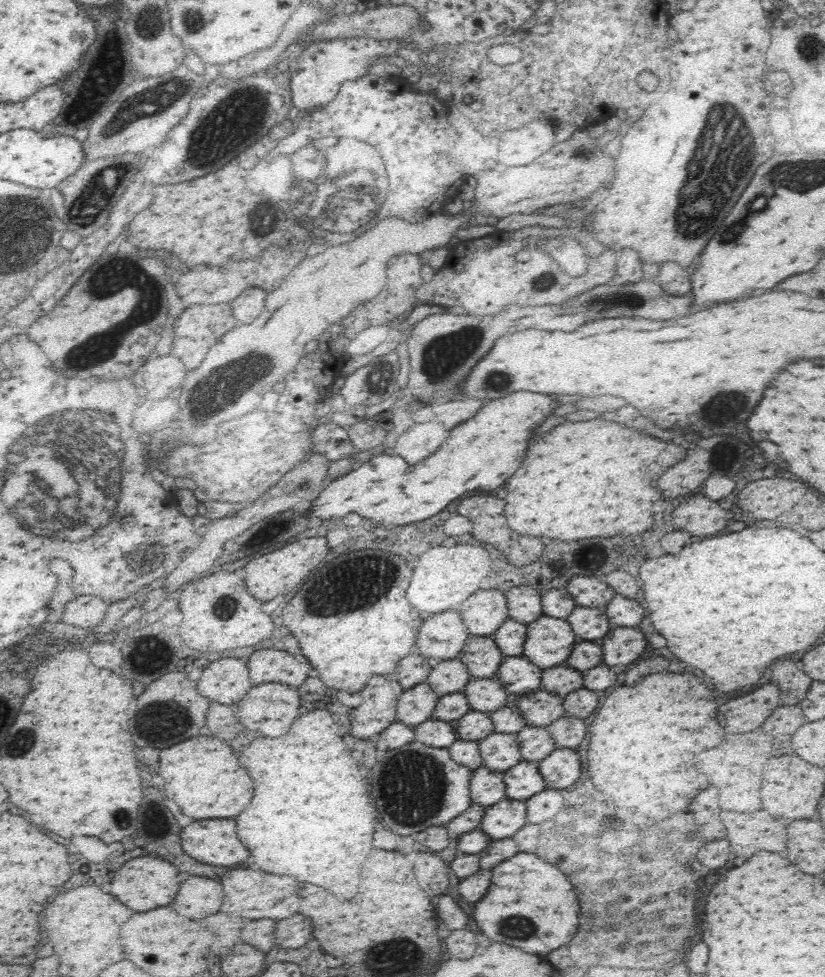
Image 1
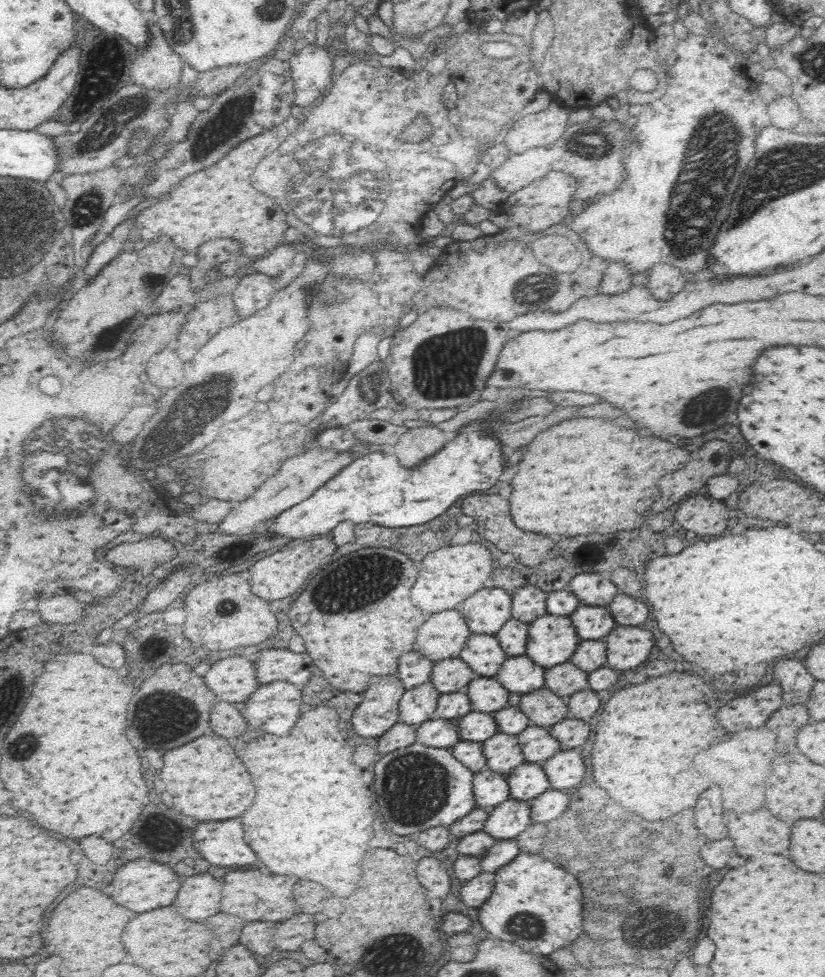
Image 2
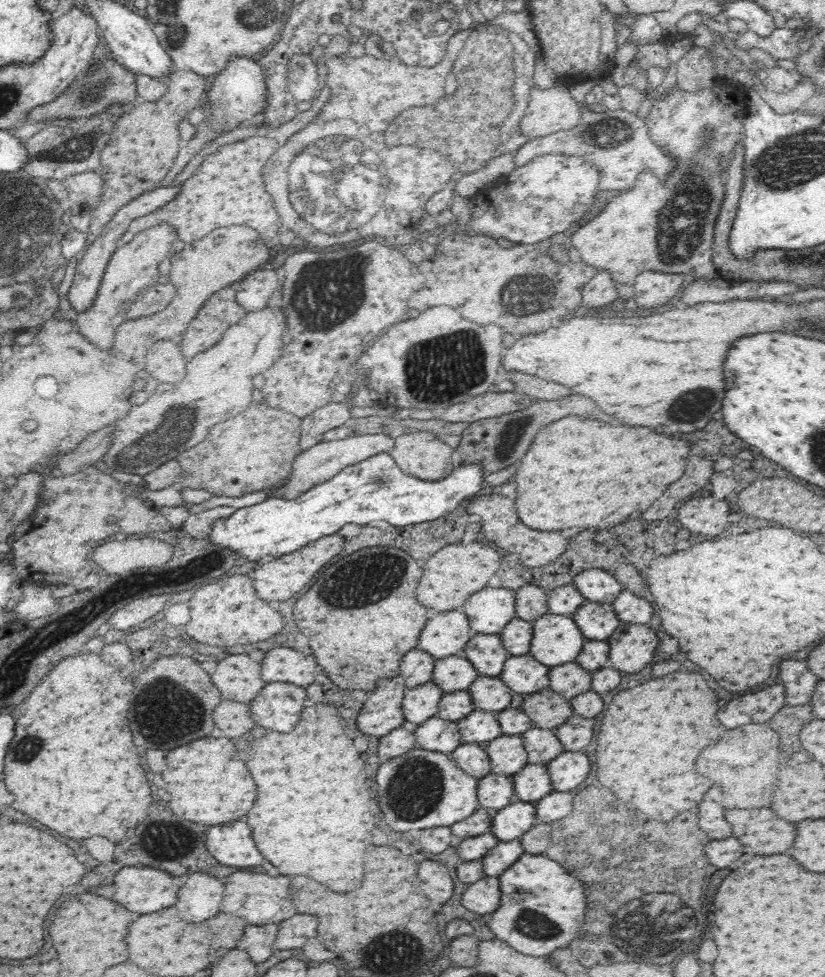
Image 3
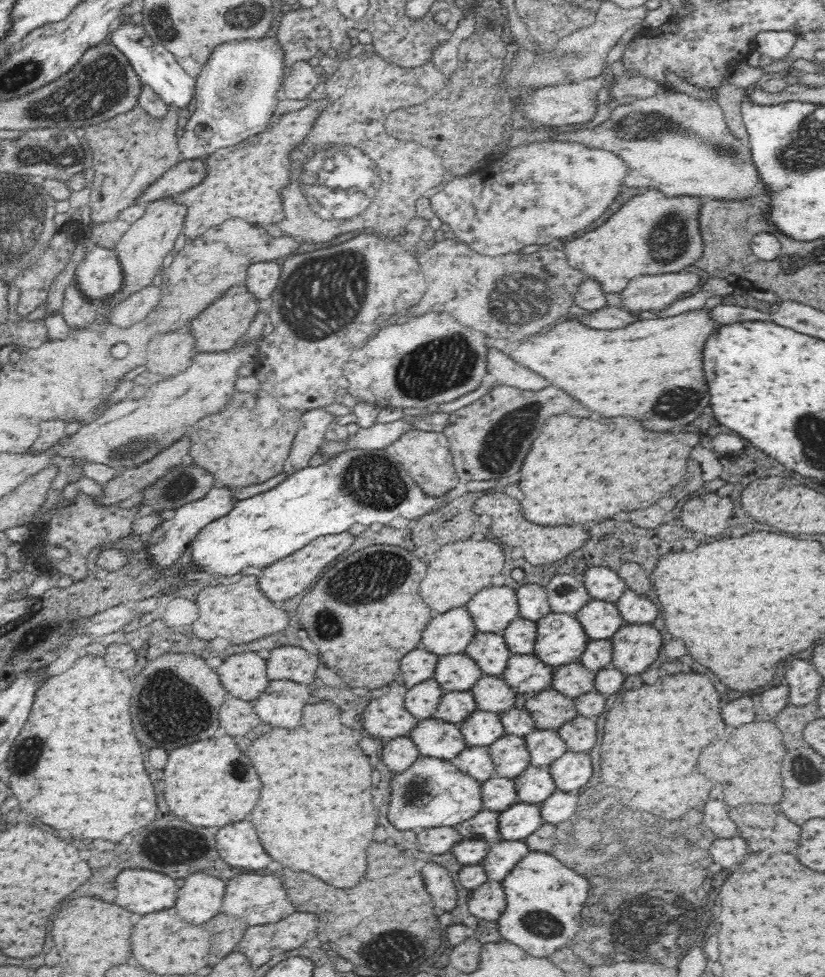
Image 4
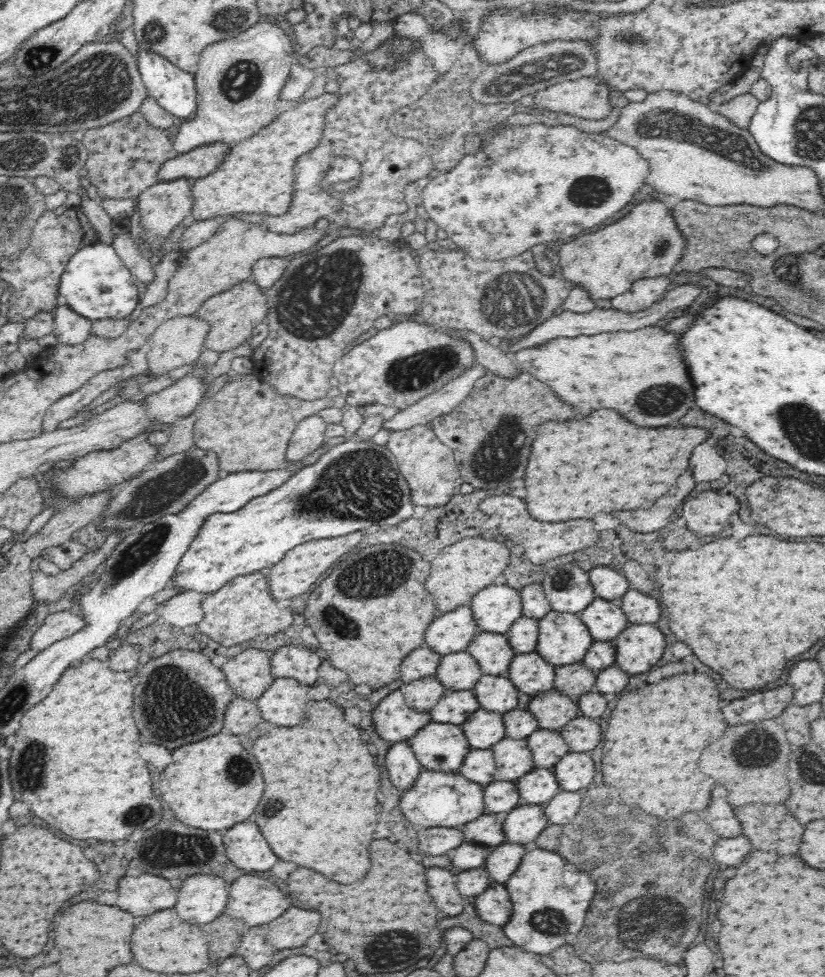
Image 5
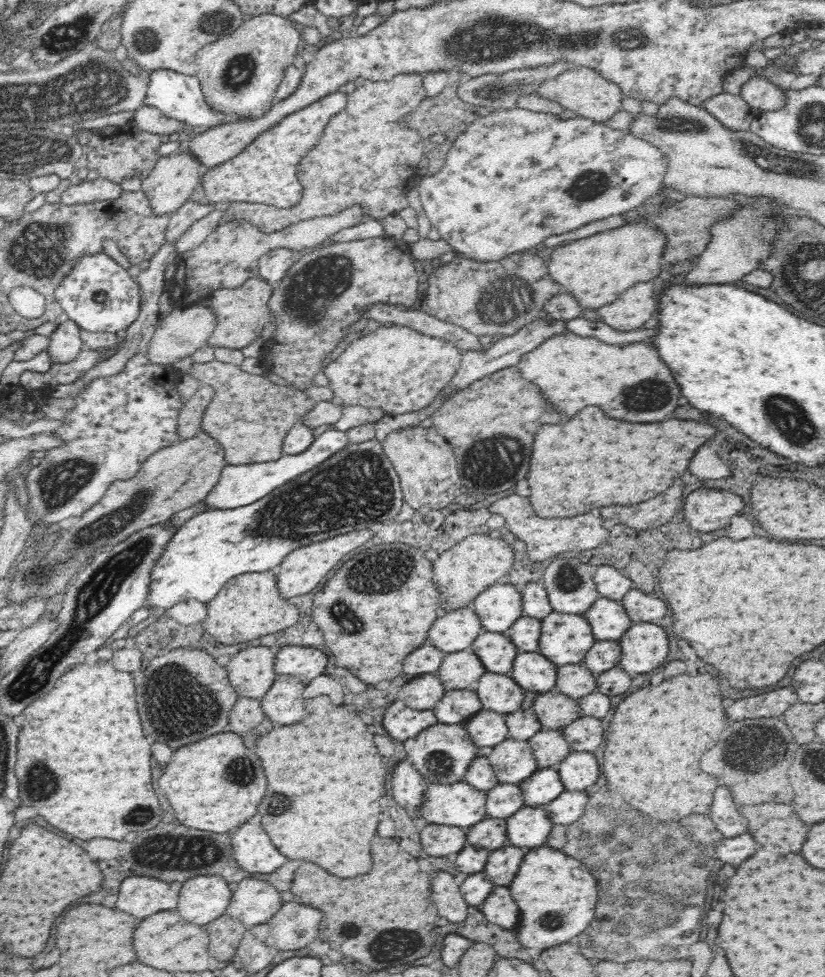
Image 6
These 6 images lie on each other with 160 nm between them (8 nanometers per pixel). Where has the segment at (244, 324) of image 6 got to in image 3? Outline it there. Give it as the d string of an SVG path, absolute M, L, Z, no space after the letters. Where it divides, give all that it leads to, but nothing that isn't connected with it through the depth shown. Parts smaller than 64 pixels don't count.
M222 288L218 294L208 298L180 340L184 356L194 356L214 346L226 329L246 316L246 310L236 302L234 296L236 292L232 288Z

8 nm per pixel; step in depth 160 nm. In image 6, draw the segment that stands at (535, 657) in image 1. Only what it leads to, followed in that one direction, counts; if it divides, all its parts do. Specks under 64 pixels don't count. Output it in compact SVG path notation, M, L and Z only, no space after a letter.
M552 611L541 619L540 654L557 666L582 663L597 639L581 615Z

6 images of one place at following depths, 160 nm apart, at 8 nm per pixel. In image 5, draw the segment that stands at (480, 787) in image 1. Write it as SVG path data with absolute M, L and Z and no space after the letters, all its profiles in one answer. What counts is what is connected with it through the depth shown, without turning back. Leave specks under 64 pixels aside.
M494 780L485 785L483 799L486 804L484 810L490 814L506 814L522 803L517 783L506 780Z

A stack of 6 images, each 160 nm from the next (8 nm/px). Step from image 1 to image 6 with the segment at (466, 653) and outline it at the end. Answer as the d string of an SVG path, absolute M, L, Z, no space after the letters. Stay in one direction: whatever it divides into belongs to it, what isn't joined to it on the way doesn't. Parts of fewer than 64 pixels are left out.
M484 631L468 649L482 661L485 671L506 674L518 654L518 648L505 633Z

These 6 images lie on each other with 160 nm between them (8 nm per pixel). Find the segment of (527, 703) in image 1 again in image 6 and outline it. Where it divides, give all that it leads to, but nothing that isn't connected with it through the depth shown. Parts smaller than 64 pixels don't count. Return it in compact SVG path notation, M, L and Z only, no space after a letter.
M548 691L536 698L532 712L538 716L542 728L562 730L576 718L580 718L580 706L576 700L560 691Z

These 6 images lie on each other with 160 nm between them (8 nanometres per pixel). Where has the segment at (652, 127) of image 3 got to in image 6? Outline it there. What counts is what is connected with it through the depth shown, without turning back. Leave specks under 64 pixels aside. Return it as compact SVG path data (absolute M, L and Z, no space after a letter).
M636 218L633 222L619 227L598 232L586 238L559 244L550 254L548 264L552 280L559 282L563 292L572 293L582 308L600 308L604 304L614 302L620 294L626 292L636 282L653 281L661 273L660 259L667 245L666 235L654 225L648 225L644 218Z

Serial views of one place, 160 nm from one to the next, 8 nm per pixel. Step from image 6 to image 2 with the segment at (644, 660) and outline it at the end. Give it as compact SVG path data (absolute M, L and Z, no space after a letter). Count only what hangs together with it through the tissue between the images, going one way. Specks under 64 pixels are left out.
M618 626L606 636L608 646L608 666L618 670L628 670L642 664L650 648L654 646L654 636L648 630L636 626Z

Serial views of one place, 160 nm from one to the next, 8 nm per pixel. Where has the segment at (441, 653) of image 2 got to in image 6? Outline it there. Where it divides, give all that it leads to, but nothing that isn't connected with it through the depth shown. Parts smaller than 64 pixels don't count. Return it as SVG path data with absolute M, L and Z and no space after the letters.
M470 608L452 610L442 618L436 618L434 626L430 628L428 640L445 653L458 652L469 649L471 644L483 634L477 614Z

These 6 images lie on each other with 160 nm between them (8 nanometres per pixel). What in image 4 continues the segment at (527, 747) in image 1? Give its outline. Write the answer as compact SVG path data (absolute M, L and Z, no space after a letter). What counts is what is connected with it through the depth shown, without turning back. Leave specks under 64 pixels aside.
M534 729L525 736L530 753L530 765L548 768L567 750L566 743L555 729Z

